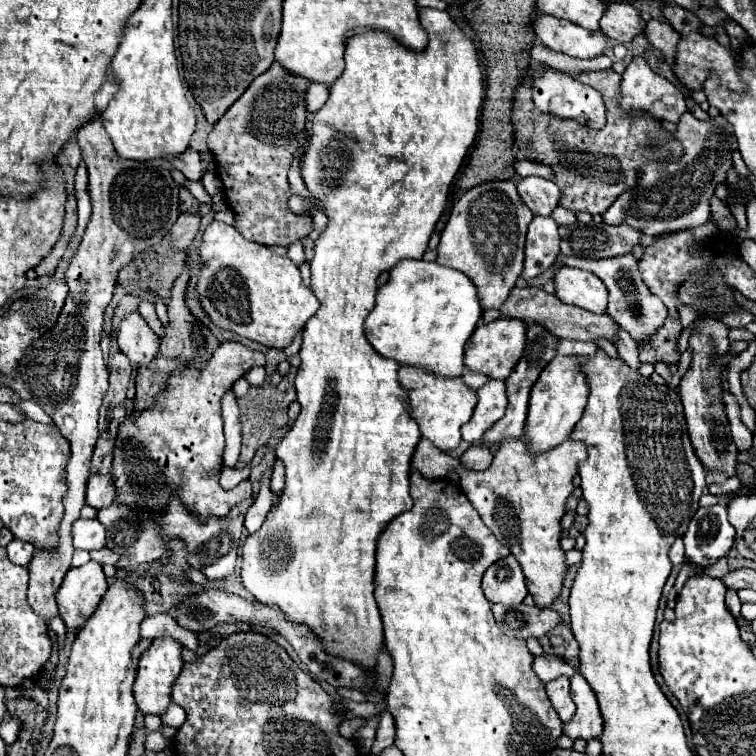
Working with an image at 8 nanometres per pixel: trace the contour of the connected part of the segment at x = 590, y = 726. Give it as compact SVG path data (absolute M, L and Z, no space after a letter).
M580 673L570 677L570 693L576 703L576 713L568 723L564 723L562 733L570 737L572 741L578 737L586 741L598 737L604 729L600 707L598 707L594 691L590 689L588 681Z

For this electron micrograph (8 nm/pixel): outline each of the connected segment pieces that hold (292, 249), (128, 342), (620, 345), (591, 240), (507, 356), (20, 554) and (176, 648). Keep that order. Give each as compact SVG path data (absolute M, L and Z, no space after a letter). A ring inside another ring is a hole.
M292 243L292 245L288 245L288 247L286 247L286 253L288 253L288 257L290 257L296 265L300 265L300 263L306 261L306 259L304 259L304 247L302 247L302 243Z
M132 311L120 321L118 345L132 365L142 367L154 359L160 343L158 335L150 329L146 319L138 311Z
M618 331L618 339L616 339L616 349L618 349L618 355L624 363L628 363L628 367L634 367L634 371L640 367L640 357L638 357L638 343L626 333L626 331Z
M592 221L590 225L574 223L560 227L562 237L562 253L564 255L576 255L576 257L588 257L588 259L608 259L630 253L628 249L634 249L642 233L634 227L622 225L608 225L604 221Z
M500 317L492 323L480 323L466 343L464 363L470 371L484 373L490 379L506 379L520 361L526 343L526 323L516 317Z
M12 539L6 547L8 551L8 557L12 563L16 565L28 565L30 559L32 559L32 553L34 553L34 545L28 543L28 541L18 541L18 539Z
M160 635L160 637L152 639L152 645L142 653L140 663L138 663L136 683L134 683L134 699L136 699L136 705L142 713L162 715L166 711L166 707L170 703L172 685L184 665L182 649L184 649L184 645L180 641L172 639L170 635Z

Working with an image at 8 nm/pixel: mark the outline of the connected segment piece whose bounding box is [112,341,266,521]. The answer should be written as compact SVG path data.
M224 341L204 367L194 367L190 363L176 367L148 409L138 415L128 411L118 427L114 445L112 481L116 487L116 501L158 515L166 511L172 497L178 497L190 515L208 521L228 515L230 507L252 497L248 479L229 491L218 483L224 453L220 403L234 381L244 377L252 367L264 363L266 357L262 351L252 351L238 341Z

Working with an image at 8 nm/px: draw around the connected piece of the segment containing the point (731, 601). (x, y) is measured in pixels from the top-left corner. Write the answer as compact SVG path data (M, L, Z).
M728 589L725 597L725 603L730 613L738 618L741 611L741 602L736 591Z

